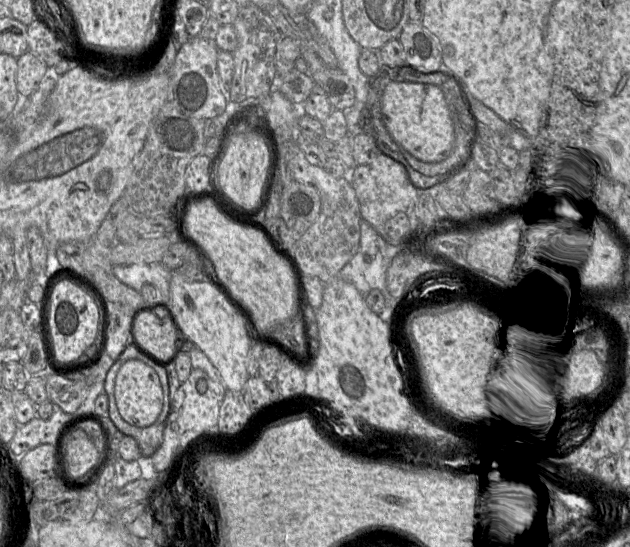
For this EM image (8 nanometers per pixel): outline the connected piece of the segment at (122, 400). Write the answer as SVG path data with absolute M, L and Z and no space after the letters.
M139 359L127 360L121 366L115 378L114 396L122 418L137 427L154 424L163 409L164 394L159 376L153 367Z

